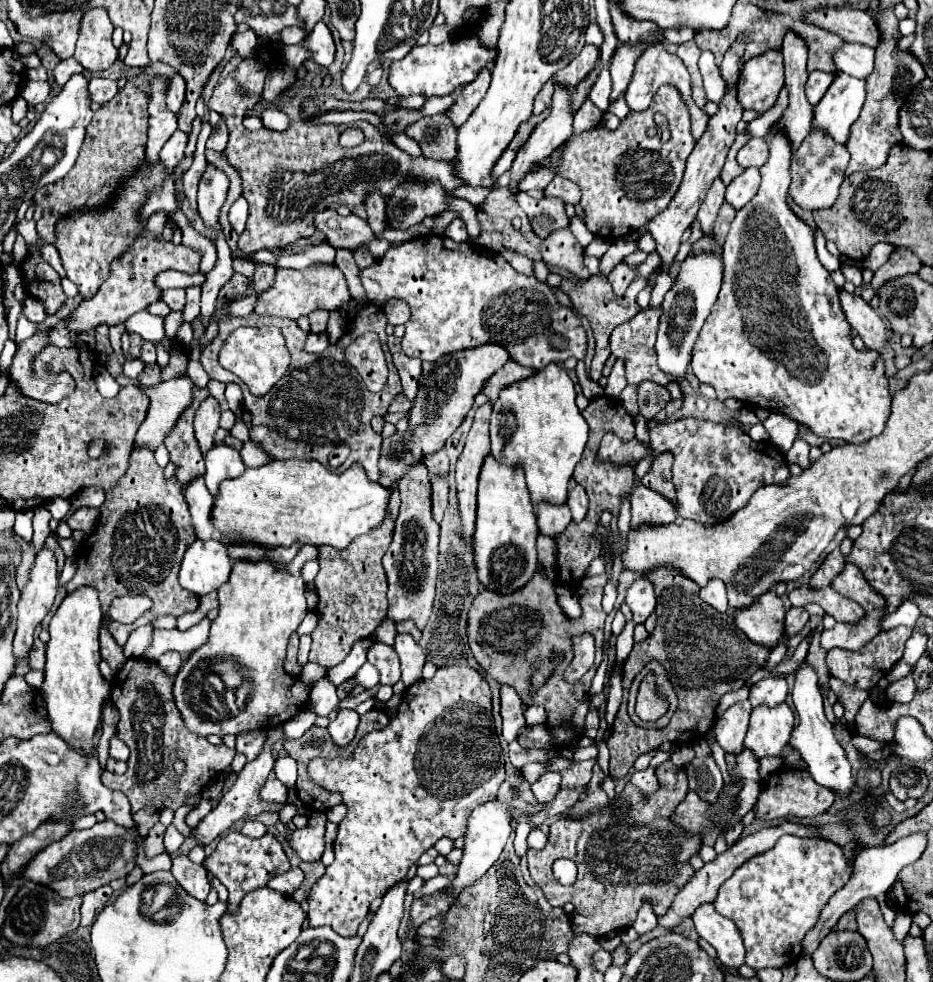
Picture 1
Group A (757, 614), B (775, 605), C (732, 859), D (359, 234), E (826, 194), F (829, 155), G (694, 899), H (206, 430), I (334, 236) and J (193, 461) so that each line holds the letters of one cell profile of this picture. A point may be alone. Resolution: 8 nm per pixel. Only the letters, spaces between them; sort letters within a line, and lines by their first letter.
A B
C G
D I
E F
H
J

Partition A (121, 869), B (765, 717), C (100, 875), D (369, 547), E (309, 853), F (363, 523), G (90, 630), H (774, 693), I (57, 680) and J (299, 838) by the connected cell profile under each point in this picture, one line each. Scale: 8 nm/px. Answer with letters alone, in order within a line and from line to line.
A C
B
D
E J
F
G I
H

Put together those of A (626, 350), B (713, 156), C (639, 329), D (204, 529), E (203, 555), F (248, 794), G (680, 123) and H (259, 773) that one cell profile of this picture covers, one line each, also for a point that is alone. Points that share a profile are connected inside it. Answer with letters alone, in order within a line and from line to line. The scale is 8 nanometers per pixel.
A C
B
D
E
F H
G

